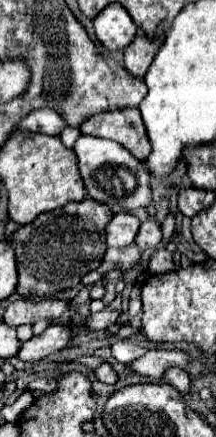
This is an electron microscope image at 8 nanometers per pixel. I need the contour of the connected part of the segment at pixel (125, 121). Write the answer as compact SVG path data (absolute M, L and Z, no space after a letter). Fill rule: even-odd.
M115 110L95 114L87 122L81 124L81 134L109 138L125 146L137 160L145 160L149 156L151 144L141 120L139 110Z

